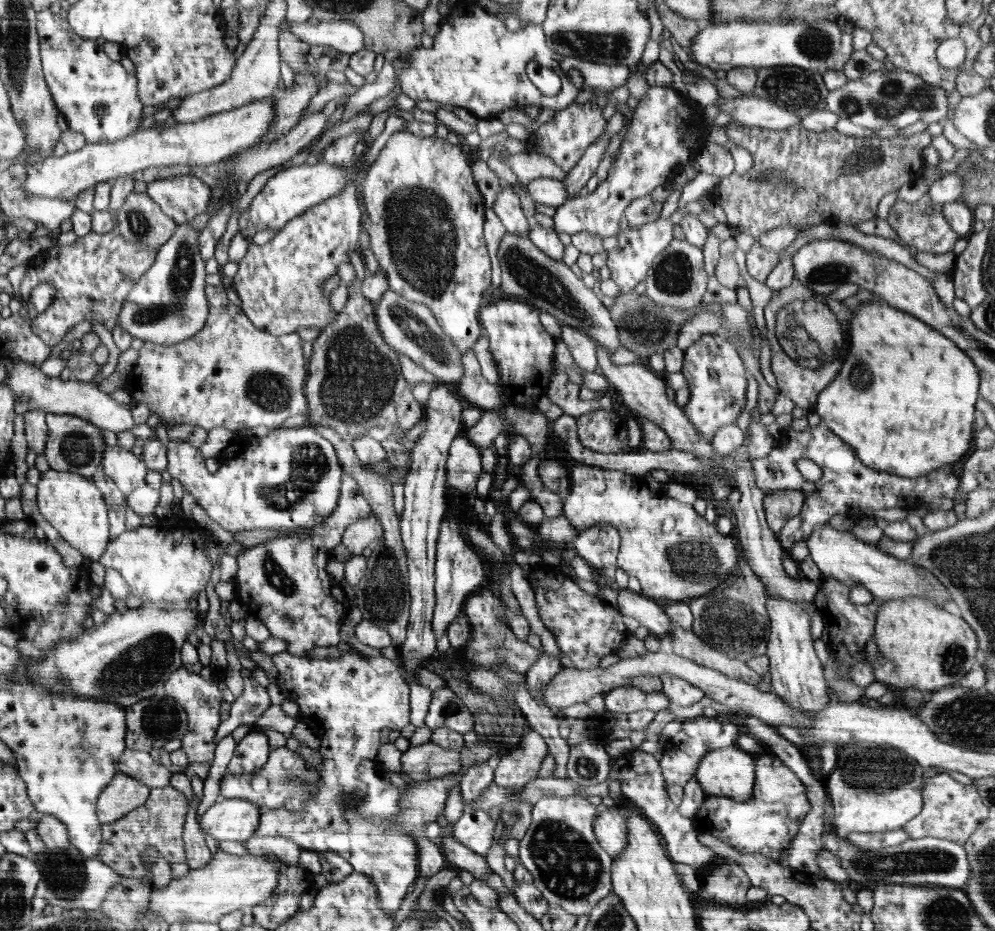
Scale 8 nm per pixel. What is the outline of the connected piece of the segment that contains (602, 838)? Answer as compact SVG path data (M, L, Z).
M620 806L600 812L593 820L593 833L598 844L612 857L616 858L627 843L626 816Z

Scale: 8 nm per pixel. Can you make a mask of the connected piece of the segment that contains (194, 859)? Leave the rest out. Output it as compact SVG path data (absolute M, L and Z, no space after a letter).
M197 795L190 801L190 810L187 810L183 828L182 838L190 870L198 870L212 860L212 852L206 845L199 822L196 821L196 816L198 816L196 810L198 810L200 802Z

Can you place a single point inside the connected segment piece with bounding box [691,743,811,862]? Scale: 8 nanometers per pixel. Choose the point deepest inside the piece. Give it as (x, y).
(768, 823)

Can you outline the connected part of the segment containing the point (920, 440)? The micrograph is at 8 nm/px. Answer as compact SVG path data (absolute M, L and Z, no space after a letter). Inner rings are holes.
M872 297L871 301L862 303L853 312L849 320L849 326L845 335L848 344L844 356L842 356L841 367L835 374L834 380L822 390L817 398L815 413L820 416L824 424L847 445L850 445L856 456L871 469L889 472L901 477L916 478L939 468L951 468L955 462L962 460L966 454L974 449L973 434L974 415L976 411L976 400L979 393L979 372L972 364L969 356L966 356L958 346L942 333L934 330L929 324L922 322L910 313L890 306L886 301Z

